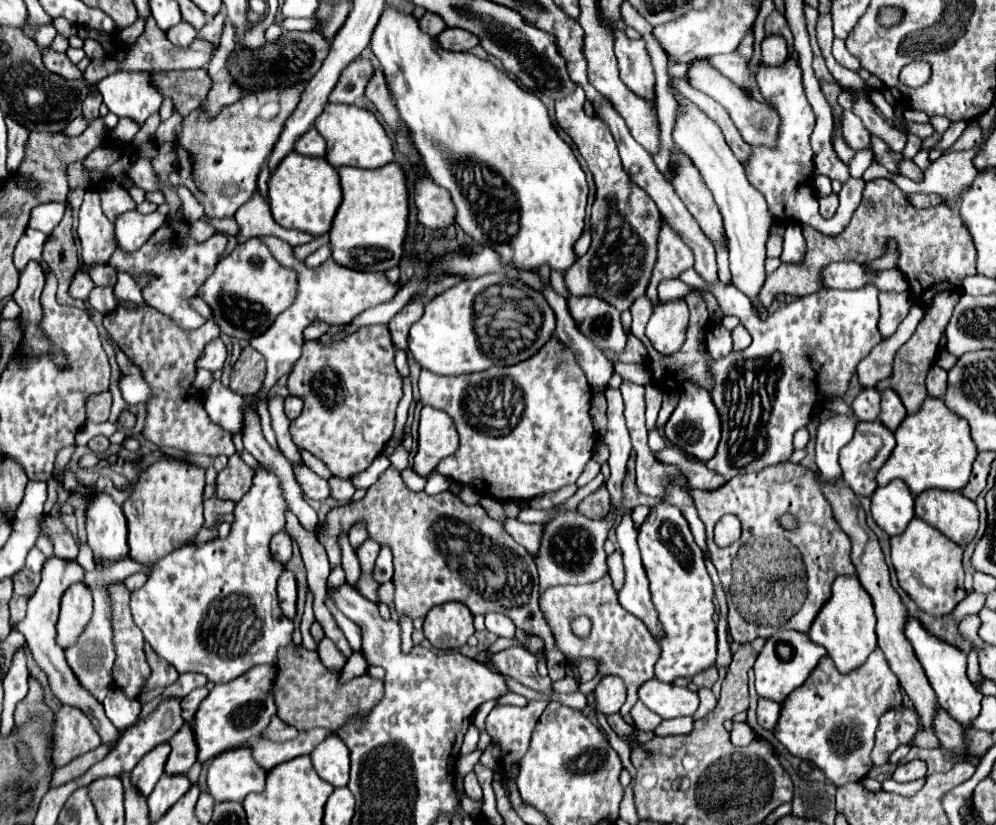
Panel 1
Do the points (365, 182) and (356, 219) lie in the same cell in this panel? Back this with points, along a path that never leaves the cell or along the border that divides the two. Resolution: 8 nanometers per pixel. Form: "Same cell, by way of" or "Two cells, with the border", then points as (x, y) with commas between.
Same cell, by way of (361, 201)

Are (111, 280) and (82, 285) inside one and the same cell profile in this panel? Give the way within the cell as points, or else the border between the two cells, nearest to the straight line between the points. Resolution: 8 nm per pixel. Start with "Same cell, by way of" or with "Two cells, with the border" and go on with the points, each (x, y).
Two cells, with the border (95, 286), (95, 283), (93, 282), (93, 280), (91, 280), (90, 274), (88, 273), (88, 268), (94, 268), (94, 266), (97, 266), (97, 264)

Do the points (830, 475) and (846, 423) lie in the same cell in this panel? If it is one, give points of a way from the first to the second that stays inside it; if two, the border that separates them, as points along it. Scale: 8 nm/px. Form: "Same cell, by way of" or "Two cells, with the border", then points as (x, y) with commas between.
Same cell, by way of (830, 464)

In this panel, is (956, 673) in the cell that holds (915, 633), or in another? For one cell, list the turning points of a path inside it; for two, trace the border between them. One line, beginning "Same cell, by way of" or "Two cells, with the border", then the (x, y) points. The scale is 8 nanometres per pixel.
Same cell, by way of (937, 651)

